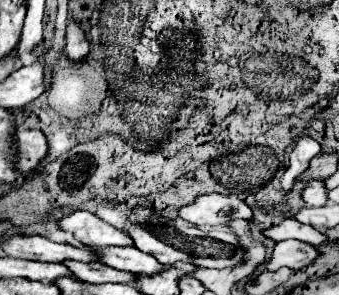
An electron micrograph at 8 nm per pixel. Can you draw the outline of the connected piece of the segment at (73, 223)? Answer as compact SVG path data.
M75 211L59 219L59 225L63 231L71 233L77 241L89 247L105 249L105 247L135 247L131 237L123 233L121 229L115 229L113 225L105 223L103 219L95 217L89 211Z

